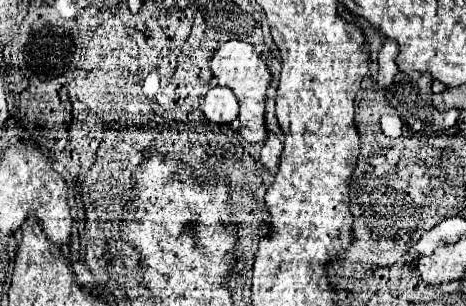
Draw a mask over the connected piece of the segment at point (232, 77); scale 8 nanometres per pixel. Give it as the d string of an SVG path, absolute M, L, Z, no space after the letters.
M227 41L223 43L213 59L211 59L211 71L217 77L219 85L227 85L233 89L233 93L239 99L241 105L241 113L239 113L239 121L241 121L241 137L249 143L265 143L267 141L267 127L265 127L265 91L269 89L271 83L271 73L267 69L267 65L261 61L261 57L255 53L253 45L243 43L243 41Z

